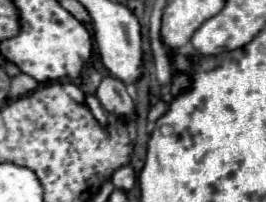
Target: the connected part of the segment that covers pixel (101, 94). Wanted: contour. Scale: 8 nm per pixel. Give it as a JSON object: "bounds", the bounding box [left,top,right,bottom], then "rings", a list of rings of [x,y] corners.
{"bounds":[96,76,136,120],"rings":[[[112,76],[102,78],[100,86],[96,88],[96,98],[100,100],[102,108],[108,114],[124,116],[126,120],[134,120],[136,118],[132,98],[126,92],[126,84],[122,84],[122,80],[118,80],[118,78],[112,78]]]}

